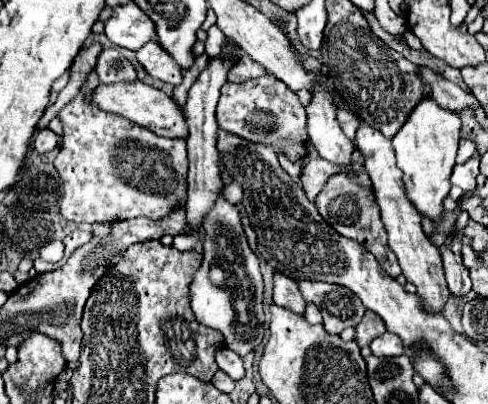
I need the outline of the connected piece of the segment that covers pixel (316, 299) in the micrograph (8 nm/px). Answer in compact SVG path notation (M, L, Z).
M299 281L299 291L307 303L315 303L319 309L323 309L325 295L329 291L335 291L335 287L329 283L319 283L319 281Z

